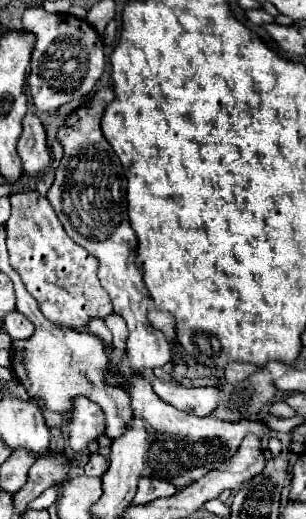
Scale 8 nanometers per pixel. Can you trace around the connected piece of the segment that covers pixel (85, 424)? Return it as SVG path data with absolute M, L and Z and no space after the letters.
M75 400L75 408L69 412L73 422L61 424L59 430L67 434L69 446L79 452L87 448L91 442L99 438L99 434L105 432L105 420L103 410L97 404L91 404L91 400Z

